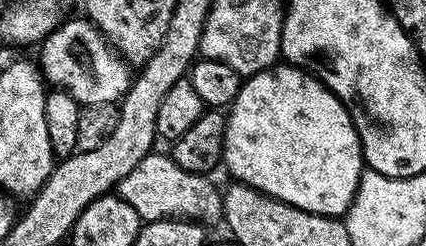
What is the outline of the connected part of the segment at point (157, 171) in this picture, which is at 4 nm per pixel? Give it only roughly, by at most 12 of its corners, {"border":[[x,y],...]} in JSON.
{"border":[[170,154],[143,158],[117,193],[143,221],[223,217],[206,175]]}

